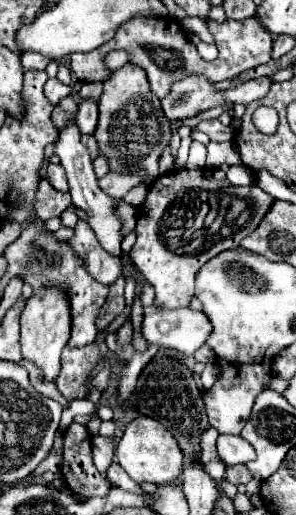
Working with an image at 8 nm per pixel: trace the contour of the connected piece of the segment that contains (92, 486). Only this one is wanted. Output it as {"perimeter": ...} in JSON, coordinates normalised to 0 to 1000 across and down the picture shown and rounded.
{"perimeter":[[[240,821],[213,849],[213,899],[206,918],[220,938],[267,965],[355,965],[382,938],[341,922],[314,899],[307,841],[274,821]]]}

